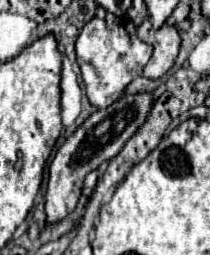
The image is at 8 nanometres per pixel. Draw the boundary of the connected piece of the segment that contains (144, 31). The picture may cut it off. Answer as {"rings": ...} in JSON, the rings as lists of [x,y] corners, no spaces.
{"rings":[[[146,18],[138,28],[138,38],[148,42],[154,48],[150,62],[144,68],[146,78],[162,78],[172,66],[180,50],[180,34],[174,26],[162,26],[160,30],[152,28],[152,22]]]}

